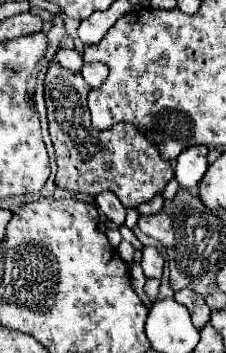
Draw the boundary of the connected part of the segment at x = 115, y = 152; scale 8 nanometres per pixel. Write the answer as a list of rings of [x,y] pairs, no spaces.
[[[56,61],[44,79],[44,95],[50,123],[50,137],[56,149],[58,175],[56,185],[70,193],[98,197],[104,191],[116,193],[122,205],[138,207],[140,203],[162,193],[166,183],[174,177],[174,169],[168,161],[162,161],[156,147],[144,139],[130,123],[118,123],[112,129],[96,131],[90,123],[90,111],[86,107],[86,95],[90,87],[80,73],[62,69]]]

